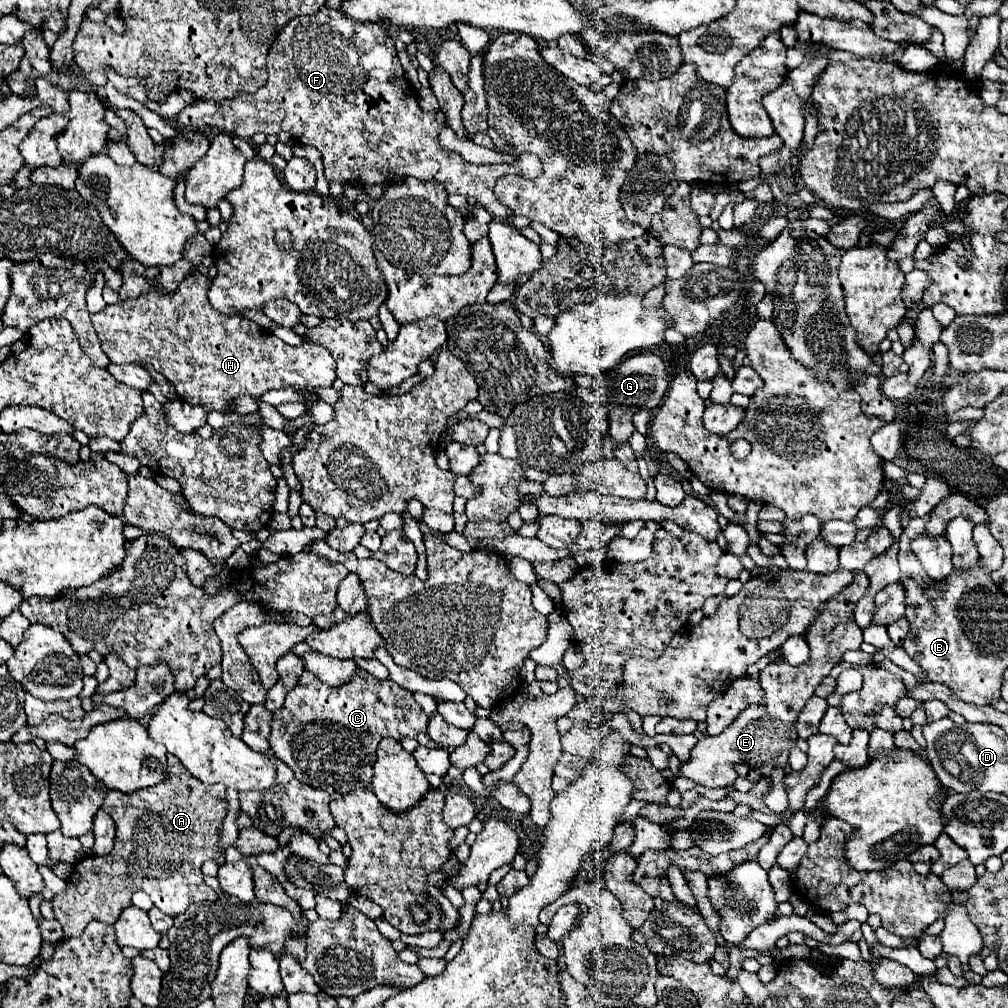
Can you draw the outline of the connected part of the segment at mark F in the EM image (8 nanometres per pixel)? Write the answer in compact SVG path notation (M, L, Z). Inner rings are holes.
M320 9L318 13L314 15L304 15L304 17L294 17L290 19L282 31L278 33L276 41L272 43L270 47L270 53L268 53L268 81L266 85L262 85L258 91L254 93L246 93L246 91L240 91L236 97L232 99L226 99L226 101L220 101L216 103L216 109L214 109L214 101L196 101L192 107L186 107L180 111L178 117L174 117L174 121L180 125L180 127L188 127L188 129L202 129L204 125L208 127L214 127L214 129L220 129L220 131L226 131L226 133L232 133L232 135L238 135L246 141L252 139L252 135L256 133L264 133L264 135L278 135L280 131L286 131L292 135L294 141L298 143L304 143L304 145L312 145L316 147L320 153L322 153L322 159L324 159L324 177L328 183L358 183L362 187L374 187L374 185L386 185L386 183L392 183L400 177L416 177L416 179L440 179L446 187L446 191L450 193L460 193L464 197L476 197L476 201L488 209L494 217L512 217L512 209L506 209L506 205L502 205L496 197L494 197L494 185L496 185L496 179L506 175L506 173L520 173L524 177L536 177L538 171L542 173L542 161L540 157L532 155L532 153L520 153L516 157L514 163L496 163L496 165L472 165L468 161L464 161L458 153L446 153L440 145L438 145L438 131L442 129L442 125L436 123L434 115L432 113L424 113L418 105L418 99L416 95L412 95L412 87L410 83L406 81L406 75L402 71L402 65L400 65L400 59L398 59L398 53L396 53L396 47L394 47L394 41L392 37L388 35L388 31L384 29L384 25L374 25L374 23L358 23L358 21L346 21L346 17L342 17L342 13L338 13L336 9Z

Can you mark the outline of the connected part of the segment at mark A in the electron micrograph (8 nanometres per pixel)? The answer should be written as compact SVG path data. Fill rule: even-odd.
M168 755L168 777L166 777L166 779L162 779L162 781L160 781L158 785L154 785L154 787L138 789L138 791L128 793L128 795L118 793L118 791L108 791L108 795L106 795L106 799L104 799L104 803L102 803L102 809L114 819L114 825L116 825L114 849L112 849L110 855L106 855L106 857L102 857L102 859L90 859L90 857L80 859L80 861L74 865L74 871L72 871L72 875L70 875L68 881L66 881L66 891L54 895L54 915L56 915L56 919L58 919L58 921L62 923L62 927L64 927L64 937L78 937L78 935L82 933L82 929L84 929L90 921L94 921L94 919L104 921L104 923L116 923L118 917L120 917L120 911L122 911L124 907L130 907L130 905L132 905L132 895L134 895L134 891L138 891L138 889L146 891L146 893L152 897L152 903L154 903L162 913L172 915L172 917L184 913L184 909L186 909L190 903L196 903L196 901L214 901L214 899L216 899L216 893L204 883L204 875L202 875L202 869L200 869L200 867L202 867L202 863L204 863L206 859L216 859L218 855L224 853L224 849L220 847L220 829L222 829L222 823L224 823L224 817L226 817L226 809L228 809L228 805L226 805L226 787L224 787L224 785L206 785L206 783L198 781L194 775L190 775L190 773L182 767L182 763L180 763L178 759L174 759L172 755Z

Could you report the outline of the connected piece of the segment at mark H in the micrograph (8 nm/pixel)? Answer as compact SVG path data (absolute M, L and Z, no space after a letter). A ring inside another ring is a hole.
M194 273L186 277L174 295L164 293L144 293L134 301L118 301L116 305L106 305L106 309L92 315L92 325L98 333L104 353L112 363L126 365L150 365L158 373L162 373L176 389L178 397L188 405L204 405L214 411L230 411L234 409L234 399L240 395L262 397L270 389L292 387L300 395L304 395L306 403L318 401L316 389L332 387L336 379L336 361L328 353L328 349L320 343L302 343L300 347L286 345L282 339L272 335L272 331L260 327L258 323L244 317L226 317L212 309L208 301L210 279L202 273Z

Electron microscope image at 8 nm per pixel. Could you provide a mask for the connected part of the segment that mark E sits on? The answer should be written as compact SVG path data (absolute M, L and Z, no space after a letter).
M864 571L854 573L854 581L834 599L824 605L818 621L810 625L806 631L806 641L810 645L810 661L800 665L800 669L790 669L784 661L778 665L770 663L760 671L760 689L764 691L762 705L748 705L738 713L734 723L724 729L720 735L706 735L692 749L692 757L682 765L680 775L692 779L704 787L732 787L738 773L734 765L748 765L760 777L770 777L774 769L784 769L788 765L790 749L796 747L798 731L796 717L804 709L806 701L814 695L816 685L830 673L830 669L842 659L842 655L850 649L860 649L862 645L862 629L854 621L854 609L858 599L862 599L868 591L870 579Z

